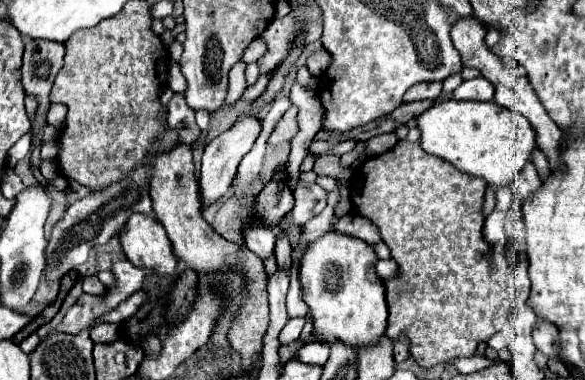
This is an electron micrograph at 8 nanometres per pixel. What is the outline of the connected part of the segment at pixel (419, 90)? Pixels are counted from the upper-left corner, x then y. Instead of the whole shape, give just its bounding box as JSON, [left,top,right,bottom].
[404,81,442,103]

